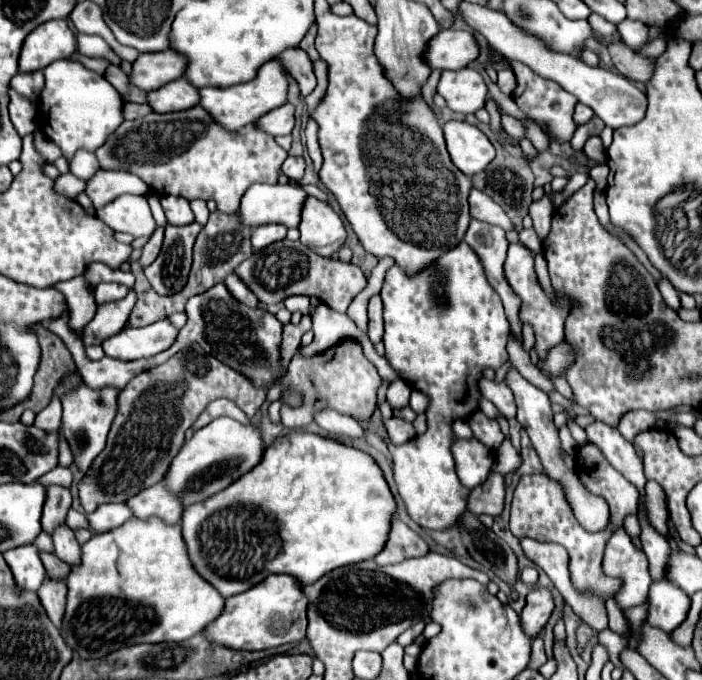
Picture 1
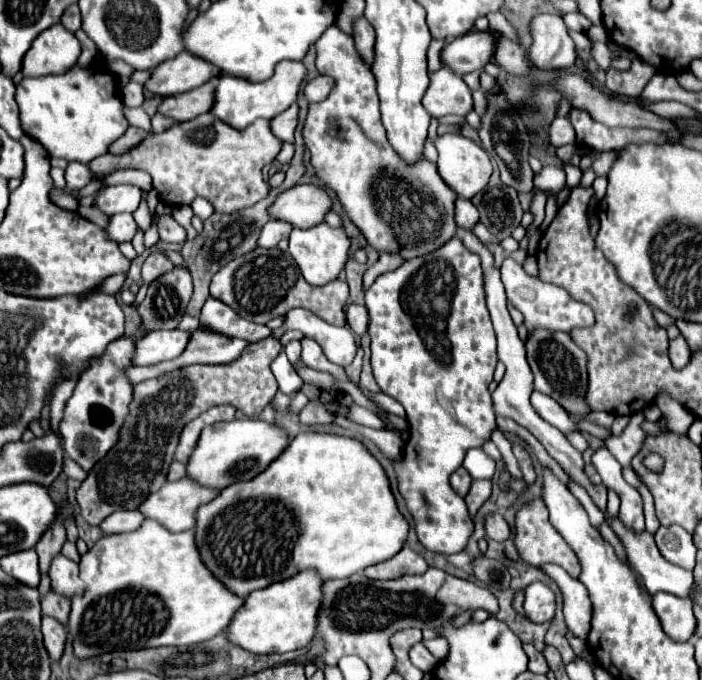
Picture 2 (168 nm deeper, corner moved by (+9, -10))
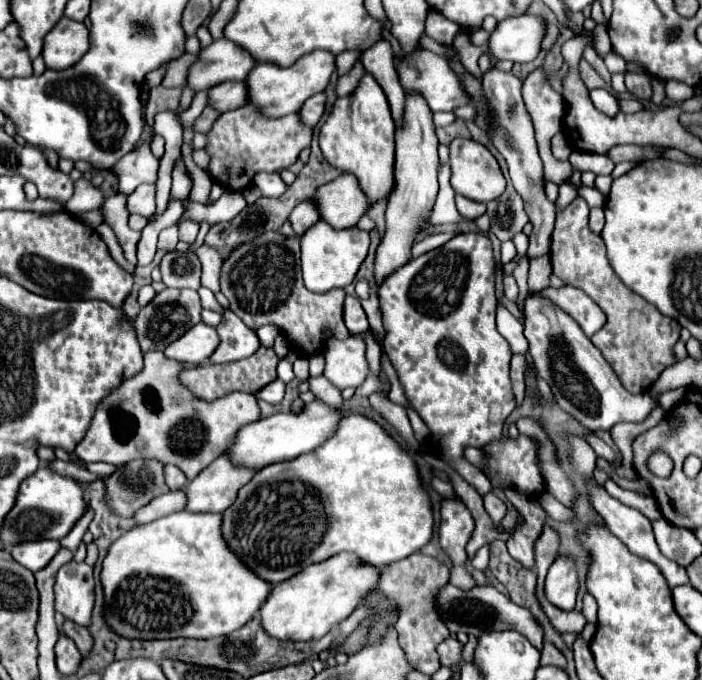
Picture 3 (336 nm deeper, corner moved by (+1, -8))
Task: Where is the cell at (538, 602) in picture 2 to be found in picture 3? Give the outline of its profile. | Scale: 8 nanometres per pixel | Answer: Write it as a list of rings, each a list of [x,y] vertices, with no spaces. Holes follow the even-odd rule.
[[[559,555],[547,573],[545,581],[547,599],[563,611],[573,611],[577,591],[579,591],[579,571],[575,559],[571,555]]]

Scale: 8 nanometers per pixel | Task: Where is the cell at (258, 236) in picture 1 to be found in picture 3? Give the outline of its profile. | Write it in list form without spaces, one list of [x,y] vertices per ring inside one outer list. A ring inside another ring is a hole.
[[[309,199],[309,201],[299,203],[299,205],[291,211],[289,219],[291,219],[293,231],[295,231],[297,235],[301,235],[301,233],[305,233],[305,229],[309,229],[311,225],[315,225],[315,223],[321,219],[321,215],[317,213],[317,203],[315,203],[313,199]]]

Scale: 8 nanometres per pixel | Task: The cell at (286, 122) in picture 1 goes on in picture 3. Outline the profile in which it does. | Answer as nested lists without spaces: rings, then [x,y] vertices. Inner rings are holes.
[[[317,93],[317,95],[313,95],[313,97],[309,97],[307,101],[305,101],[305,105],[301,107],[301,111],[299,111],[299,115],[301,115],[301,121],[305,123],[305,125],[309,125],[309,127],[315,127],[317,123],[319,123],[319,119],[321,119],[321,115],[323,115],[323,111],[325,111],[325,93]]]

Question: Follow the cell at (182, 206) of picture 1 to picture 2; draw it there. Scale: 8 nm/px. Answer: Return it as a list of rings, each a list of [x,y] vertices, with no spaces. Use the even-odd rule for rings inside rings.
[[[161,213],[155,215],[157,219],[157,231],[163,243],[185,243],[187,241],[187,231],[181,227],[171,213]]]

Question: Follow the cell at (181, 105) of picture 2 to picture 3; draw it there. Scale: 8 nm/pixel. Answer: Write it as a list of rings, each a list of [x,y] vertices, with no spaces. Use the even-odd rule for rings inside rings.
[[[225,81],[209,89],[209,105],[221,113],[243,107],[245,103],[249,103],[249,97],[245,93],[243,81]]]

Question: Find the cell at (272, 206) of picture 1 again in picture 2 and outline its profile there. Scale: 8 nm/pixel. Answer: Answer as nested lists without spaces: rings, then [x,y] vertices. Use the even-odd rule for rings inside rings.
[[[295,185],[275,197],[267,207],[267,213],[275,221],[285,221],[299,229],[309,229],[323,221],[331,209],[331,199],[323,187],[317,185]]]

